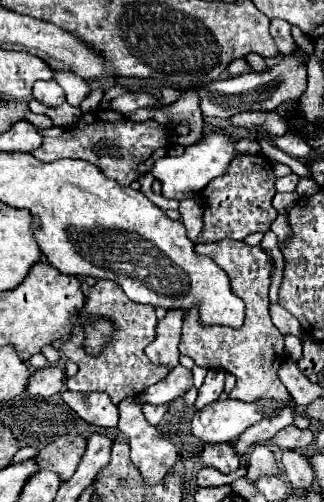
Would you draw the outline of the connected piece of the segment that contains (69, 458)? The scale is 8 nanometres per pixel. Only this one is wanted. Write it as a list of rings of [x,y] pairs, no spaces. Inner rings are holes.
[[[62,435],[44,447],[38,453],[36,461],[42,469],[50,469],[50,471],[58,473],[62,481],[68,481],[74,475],[84,451],[86,451],[86,439],[84,437]]]

